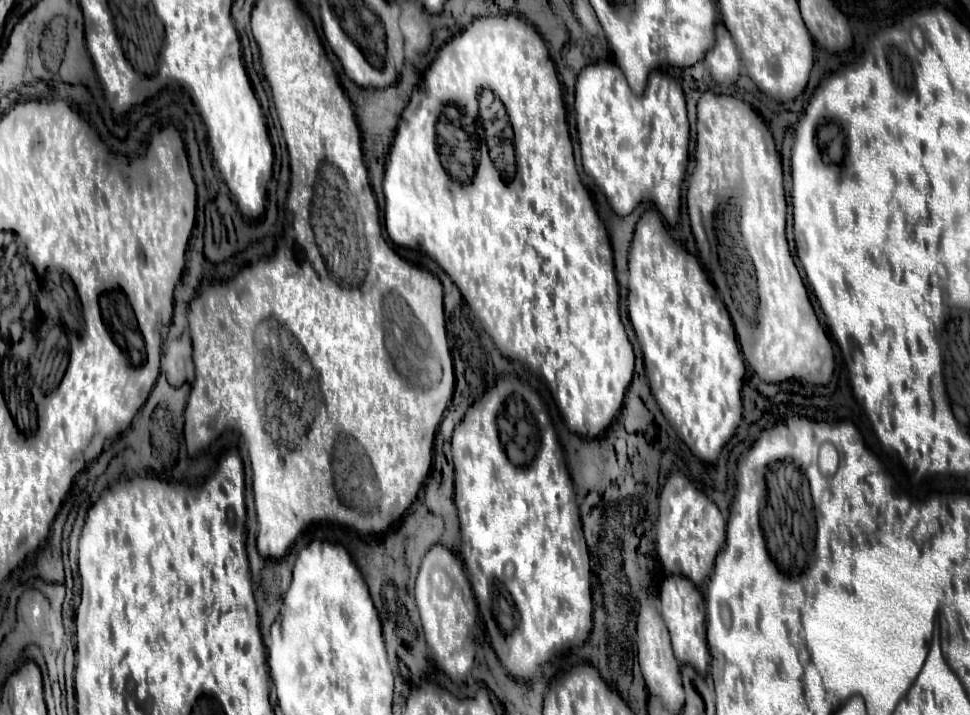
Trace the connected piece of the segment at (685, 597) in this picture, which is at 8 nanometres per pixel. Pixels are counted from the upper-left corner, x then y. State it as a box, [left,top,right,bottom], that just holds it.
[659,576,709,674]

